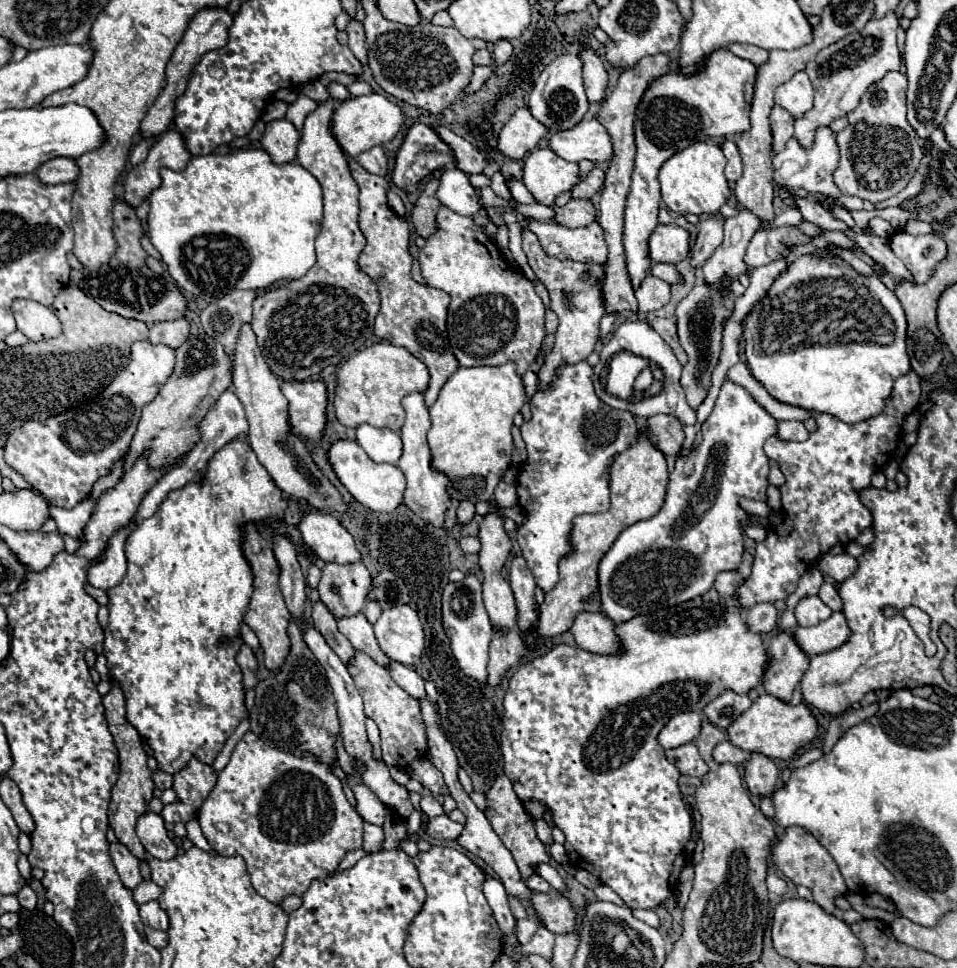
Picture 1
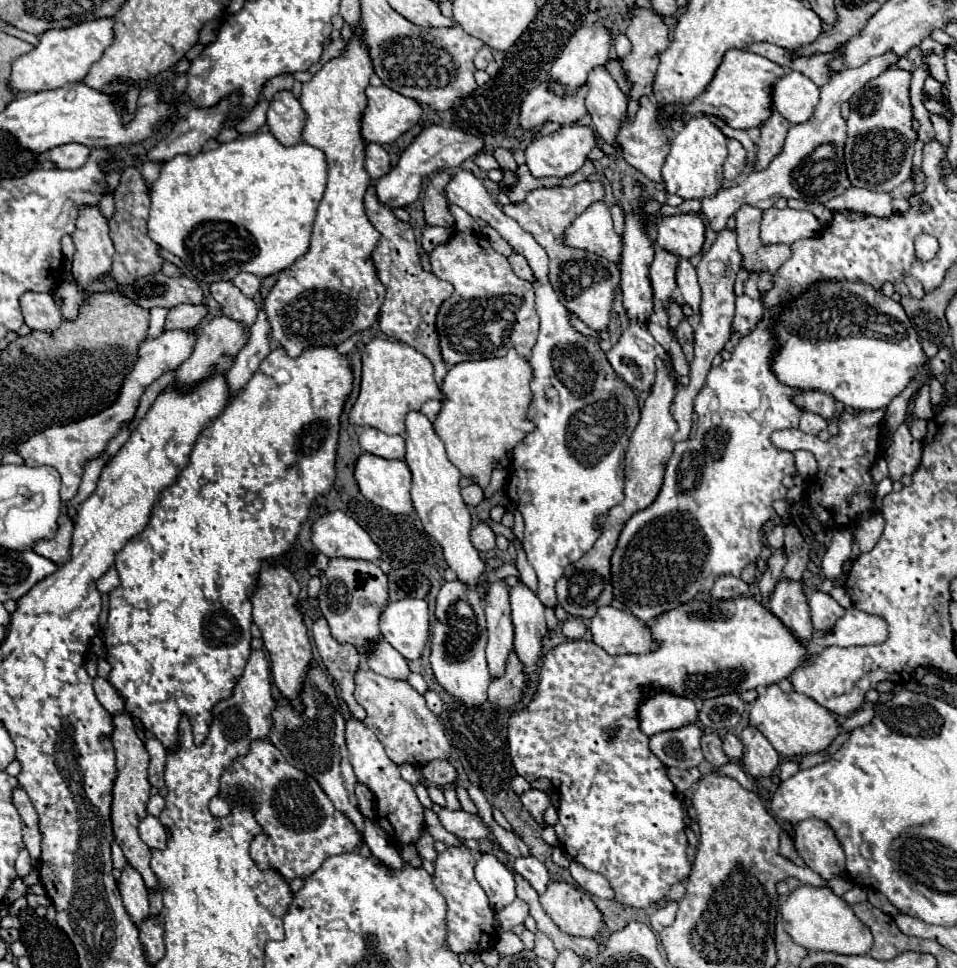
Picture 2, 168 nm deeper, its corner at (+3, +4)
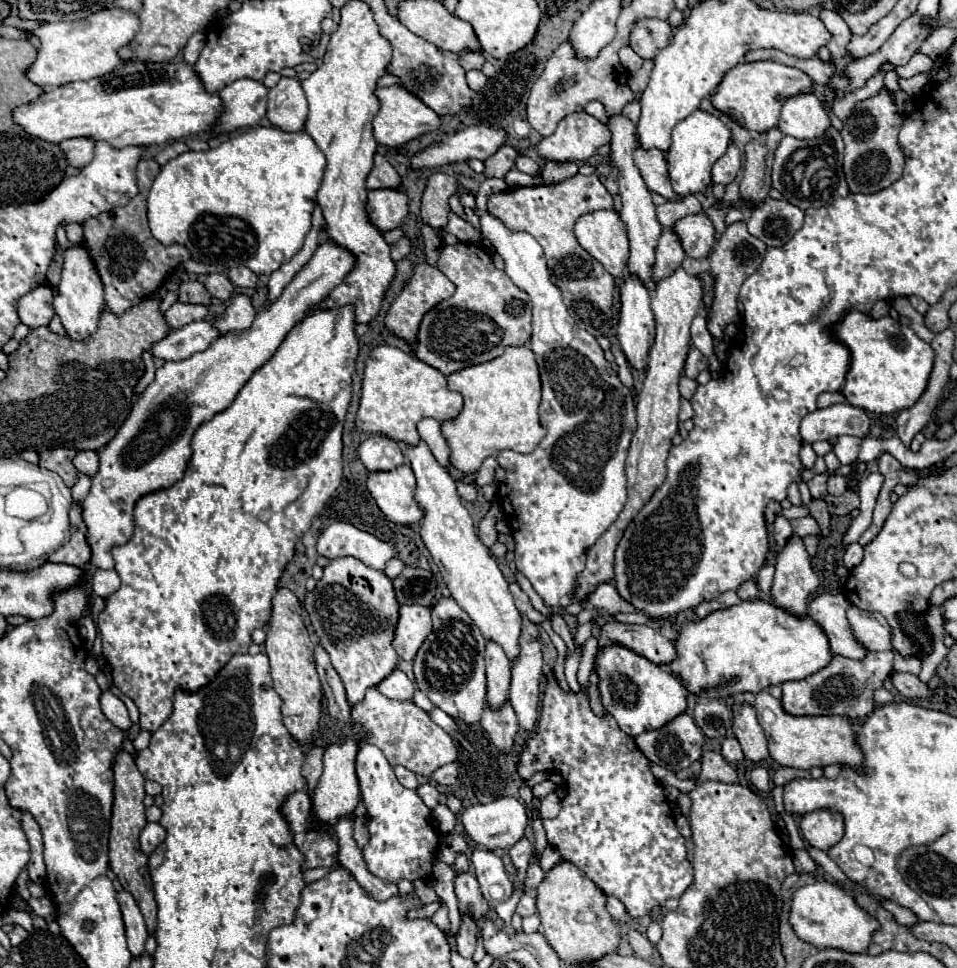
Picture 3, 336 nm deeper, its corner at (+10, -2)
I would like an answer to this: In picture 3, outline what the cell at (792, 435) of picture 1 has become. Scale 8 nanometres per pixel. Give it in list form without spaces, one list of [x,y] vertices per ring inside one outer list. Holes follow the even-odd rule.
[[[837,403],[827,409],[817,409],[801,421],[801,437],[805,443],[825,441],[829,437],[853,435],[869,437],[871,419],[863,409],[851,407],[849,403]]]

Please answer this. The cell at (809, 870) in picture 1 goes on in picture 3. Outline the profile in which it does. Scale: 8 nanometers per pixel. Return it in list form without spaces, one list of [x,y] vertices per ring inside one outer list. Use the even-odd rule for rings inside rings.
[[[813,811],[803,815],[799,823],[801,837],[809,841],[811,847],[821,851],[829,851],[835,843],[843,839],[843,819],[839,813],[829,811]]]

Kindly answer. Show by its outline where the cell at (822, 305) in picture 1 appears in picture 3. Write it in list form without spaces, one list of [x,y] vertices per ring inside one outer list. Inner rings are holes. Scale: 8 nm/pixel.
[[[849,309],[841,321],[831,325],[831,335],[851,353],[841,393],[853,407],[889,415],[911,407],[925,391],[933,367],[933,349],[921,341],[911,327],[901,325],[889,315],[873,319],[869,313]]]

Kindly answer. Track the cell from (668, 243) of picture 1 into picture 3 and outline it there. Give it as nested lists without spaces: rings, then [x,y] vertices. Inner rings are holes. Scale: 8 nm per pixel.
[[[703,213],[687,215],[687,217],[679,219],[671,227],[671,231],[679,237],[685,255],[691,259],[705,259],[715,241],[713,223]]]

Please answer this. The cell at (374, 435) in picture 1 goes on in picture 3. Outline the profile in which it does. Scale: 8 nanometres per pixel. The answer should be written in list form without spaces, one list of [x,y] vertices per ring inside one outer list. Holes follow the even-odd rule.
[[[373,435],[359,445],[359,457],[369,471],[389,471],[403,465],[403,453],[397,441]]]

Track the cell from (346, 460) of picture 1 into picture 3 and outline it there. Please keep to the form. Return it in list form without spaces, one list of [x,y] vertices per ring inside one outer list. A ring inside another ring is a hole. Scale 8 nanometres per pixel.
[[[409,465],[367,473],[367,491],[383,515],[393,523],[419,523],[421,509],[413,501],[415,475]]]

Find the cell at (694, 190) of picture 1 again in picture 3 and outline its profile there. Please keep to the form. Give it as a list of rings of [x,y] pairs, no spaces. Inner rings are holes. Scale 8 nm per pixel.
[[[695,111],[693,115],[677,123],[677,127],[673,129],[671,149],[667,151],[667,167],[669,167],[669,181],[679,197],[701,193],[711,185],[711,167],[727,151],[731,141],[729,137],[731,133],[725,127],[725,123],[705,111]]]

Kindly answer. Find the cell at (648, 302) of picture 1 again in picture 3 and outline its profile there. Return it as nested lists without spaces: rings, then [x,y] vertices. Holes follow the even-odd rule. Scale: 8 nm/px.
[[[665,229],[661,233],[659,245],[657,245],[657,253],[655,253],[655,265],[653,265],[653,275],[651,279],[655,283],[659,283],[661,279],[669,277],[675,273],[675,269],[679,269],[681,261],[685,259],[685,253],[681,249],[681,243],[677,239],[677,235],[673,235],[671,229]]]

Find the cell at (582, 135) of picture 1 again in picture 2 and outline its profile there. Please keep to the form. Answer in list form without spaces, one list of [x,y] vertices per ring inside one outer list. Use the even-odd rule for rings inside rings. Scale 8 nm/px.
[[[640,97],[640,109],[636,113],[636,117],[624,125],[620,129],[620,135],[618,135],[618,143],[622,145],[622,151],[616,151],[616,147],[604,143],[602,139],[598,139],[598,145],[602,147],[602,151],[610,157],[620,157],[624,159],[626,163],[630,163],[632,167],[636,167],[638,171],[642,171],[648,179],[656,181],[656,183],[662,183],[662,175],[660,175],[660,169],[664,165],[664,159],[668,155],[668,149],[670,149],[670,139],[664,131],[664,127],[660,125],[660,121],[656,121],[656,105],[652,105],[650,97]]]

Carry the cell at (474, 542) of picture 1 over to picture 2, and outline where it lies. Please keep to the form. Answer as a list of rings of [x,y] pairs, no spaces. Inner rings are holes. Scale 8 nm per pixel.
[[[478,523],[472,529],[472,543],[476,549],[480,551],[490,551],[496,547],[496,535],[492,533],[492,529],[488,527],[488,523]]]

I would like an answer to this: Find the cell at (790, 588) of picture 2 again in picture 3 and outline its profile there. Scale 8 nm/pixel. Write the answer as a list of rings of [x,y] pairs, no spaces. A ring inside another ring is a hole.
[[[793,535],[775,563],[771,603],[793,617],[807,615],[807,597],[817,589],[819,579],[811,569],[801,537]]]

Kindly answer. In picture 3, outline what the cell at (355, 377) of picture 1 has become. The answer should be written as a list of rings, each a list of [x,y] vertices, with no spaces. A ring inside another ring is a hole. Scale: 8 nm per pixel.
[[[379,345],[369,353],[365,361],[363,389],[355,425],[359,431],[379,433],[389,439],[413,445],[419,443],[417,435],[419,419],[433,417],[437,421],[445,421],[457,417],[461,407],[463,407],[461,395],[447,389],[447,377],[441,371],[429,367],[421,359],[401,349]]]

